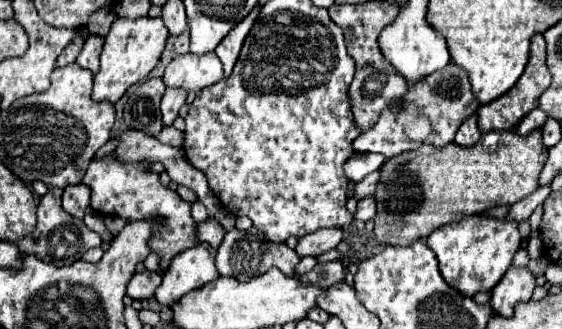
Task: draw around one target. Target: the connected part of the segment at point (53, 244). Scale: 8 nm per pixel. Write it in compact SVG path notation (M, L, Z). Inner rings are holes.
M50 187L48 193L42 195L42 199L38 203L38 211L36 211L38 223L36 223L32 235L26 235L24 239L20 239L16 243L22 253L34 253L34 255L38 255L38 259L42 259L46 263L54 263L56 267L64 267L64 265L78 261L92 247L102 247L102 239L98 233L88 229L82 219L74 219L72 215L66 215L62 211L60 197L62 197L62 189L58 189L58 187Z

